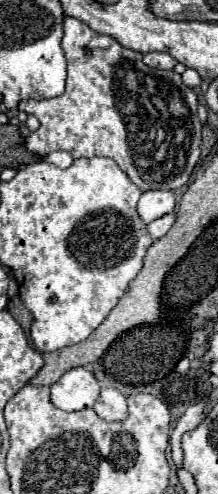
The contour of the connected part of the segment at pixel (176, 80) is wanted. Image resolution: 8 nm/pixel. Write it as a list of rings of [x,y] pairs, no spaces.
[[[66,18],[64,20],[64,38],[62,38],[62,48],[64,48],[64,54],[66,54],[66,60],[68,60],[68,78],[66,78],[66,92],[62,96],[56,96],[56,98],[48,98],[48,100],[24,100],[20,102],[18,110],[24,110],[28,114],[34,114],[38,120],[40,120],[40,128],[36,132],[32,132],[30,136],[26,136],[24,140],[24,146],[28,152],[32,154],[50,154],[50,152],[56,152],[56,150],[66,150],[70,152],[74,158],[92,158],[92,156],[106,156],[106,158],[112,158],[116,160],[116,164],[128,174],[128,178],[140,188],[140,190],[176,190],[176,188],[182,188],[188,180],[190,180],[190,174],[200,158],[200,144],[202,144],[202,124],[198,120],[198,96],[192,88],[184,86],[182,82],[182,76],[176,74],[174,70],[158,70],[158,68],[150,68],[144,64],[142,60],[142,54],[140,52],[134,52],[134,50],[128,50],[124,46],[120,46],[112,36],[104,36],[104,34],[98,34],[94,32],[90,26],[86,26],[84,22],[76,20],[76,18]]]

